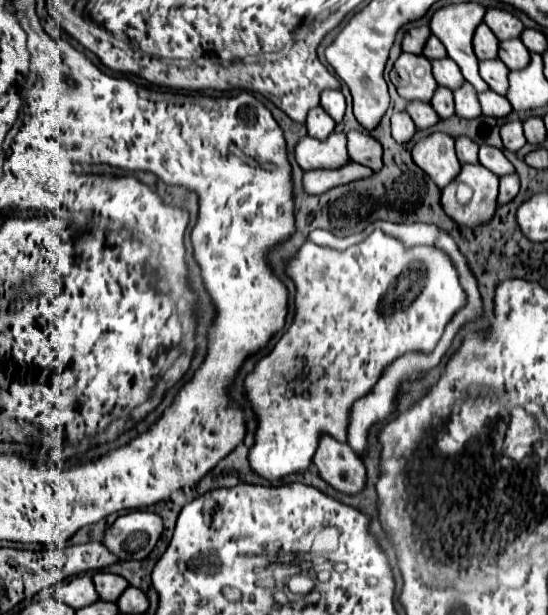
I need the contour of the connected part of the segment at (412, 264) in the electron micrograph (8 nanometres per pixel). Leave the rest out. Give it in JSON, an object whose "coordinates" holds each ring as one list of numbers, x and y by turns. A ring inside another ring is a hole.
{"coordinates":[[372,233,366,241,346,251,334,251,306,241,296,259,292,259,288,273,298,289,298,311,294,323,284,332,274,351,261,356,253,372,244,380,244,396,260,419,256,431,256,445,250,449,250,467,260,477,272,483,278,483,288,473,298,473,312,463,312,455,318,447,318,437,322,431,330,433,338,441,346,441,348,411,352,407,352,401,366,395,372,389,374,381,378,381,382,369,394,359,398,359,402,353,410,349,432,351,438,339,442,337,446,323,466,303,458,273,446,253,436,247,412,247,408,251,394,237,384,235,384,241,380,241,380,233],[386,275,388,297,394,297,394,301,388,299,388,311,386,301,380,303,382,295,386,299],[300,373,304,373,304,379,298,379]]}

